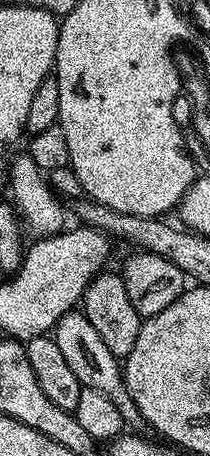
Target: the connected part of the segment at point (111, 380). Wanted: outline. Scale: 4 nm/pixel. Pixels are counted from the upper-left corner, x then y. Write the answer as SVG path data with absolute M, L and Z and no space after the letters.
M74 308L65 314L52 331L51 337L57 341L63 357L67 359L67 365L71 367L71 372L75 372L75 380L87 390L103 392L115 408L119 408L119 416L122 423L129 428L137 428L143 422L141 411L135 404L133 395L125 389L125 379L123 377L123 366L119 359L103 344L99 332L95 332L91 320L80 309Z

